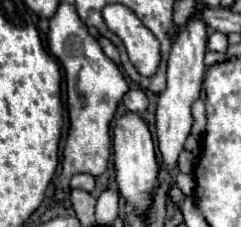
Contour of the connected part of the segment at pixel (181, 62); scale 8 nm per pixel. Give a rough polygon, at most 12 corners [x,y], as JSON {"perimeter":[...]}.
{"perimeter":[[190,18],[156,102],[158,150],[178,164],[204,80],[206,24]]}

